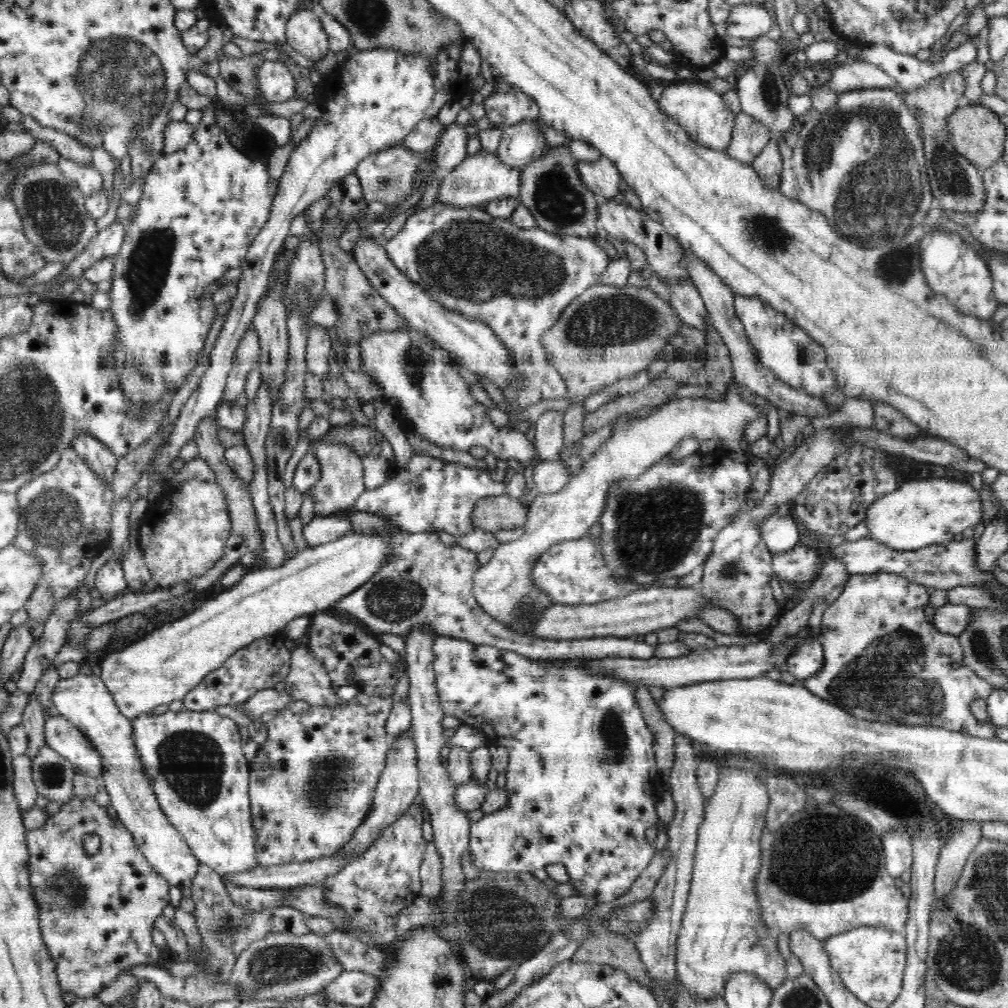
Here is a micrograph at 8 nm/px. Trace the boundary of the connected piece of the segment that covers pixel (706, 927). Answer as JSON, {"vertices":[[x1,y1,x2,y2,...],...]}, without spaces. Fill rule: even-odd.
{"vertices":[[722,767,713,795,705,802,705,814,699,828,690,894,684,917,682,917,676,948,676,969,679,982,702,999,722,997,726,980,732,974,754,974,774,991,787,982,785,959,781,956,775,940,766,930,754,882,761,866,760,840,766,831,765,818,769,794,765,783,749,769]]}

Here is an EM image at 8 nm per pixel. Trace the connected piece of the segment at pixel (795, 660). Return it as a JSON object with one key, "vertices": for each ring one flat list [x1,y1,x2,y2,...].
{"vertices":[[814,640,802,643,786,660,786,669,796,678,797,684,817,673,824,664,822,645]]}

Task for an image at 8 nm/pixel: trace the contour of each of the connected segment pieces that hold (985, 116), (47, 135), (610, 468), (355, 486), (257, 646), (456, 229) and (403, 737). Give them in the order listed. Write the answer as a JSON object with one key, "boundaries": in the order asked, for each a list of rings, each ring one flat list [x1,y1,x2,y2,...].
{"boundaries":[[[982,104,961,105,954,114,949,116,947,129,954,148,980,170,985,170,1001,160,1005,147,1005,126,992,109,984,107]],[[22,114,21,127,28,129,36,139,50,142,60,156,64,156,77,164,92,164,91,148,85,146,75,136,55,128,42,126,28,114]],[[732,385,727,388,725,394,720,400,711,401,704,397,689,398,684,397,680,399,672,399,657,409,648,414,646,418,635,418,630,414,620,414,614,420,614,432,612,436,602,442,602,445,596,453,586,462,585,466,580,468,580,472,575,474,573,478,566,484,566,487,560,492,554,494,539,494,532,500,529,505,527,514,527,521,524,524,525,532,517,539,511,542,502,543,496,548,493,558,486,564,479,568,474,573,473,578,473,593,478,601,478,607,484,609,490,618,498,621,498,623,514,630,521,635,529,634,529,626,538,618,541,617,542,612,550,609,553,604,541,592,542,588,536,588,531,581,531,572,534,570,534,564,538,562,538,558,550,550,550,546,557,542,569,541,580,538,584,534,589,534,588,530,600,520,604,507,607,504,609,491,615,483,621,481,632,481,639,478,640,475,646,473,654,464,661,463,661,461,682,441,686,438,718,441,720,447,726,448,730,454,730,458,734,459,736,463,742,462,748,464,750,457,747,456,747,446,745,441,746,426,752,429,753,421,762,416,762,410,766,409,768,401,746,389,744,391]],[[314,443,309,448,320,462,319,482,306,494,313,496,316,517,328,517,342,511,351,510,357,499,367,490,364,485,362,459,348,445,342,443]],[[272,633,254,639,247,647,237,650,223,665,208,673,186,696,182,698,184,710,202,712,216,706,228,706,248,701,256,692,274,688,284,681,290,670,291,651,284,645,284,636]],[[435,201,410,216,404,227,384,245,390,261,422,287,445,309,462,314,470,320,486,323,500,342,511,352,519,377,515,383,500,387,503,400,522,410,542,399,559,399,568,395,562,375,548,361,542,345,542,334,550,330,560,314,599,278,612,260,608,253,594,243,592,237,556,236,542,228,517,228,509,219,495,218,479,207,458,208]],[[408,731,398,733,391,744,391,749,387,752,385,768,377,782,373,802,364,822,358,826,350,842,344,844,334,855,347,857,348,855,362,854,380,836,380,831,386,826,402,816,406,809,414,802,419,794,418,784,418,757,416,754,416,743,413,737,408,735]]]}

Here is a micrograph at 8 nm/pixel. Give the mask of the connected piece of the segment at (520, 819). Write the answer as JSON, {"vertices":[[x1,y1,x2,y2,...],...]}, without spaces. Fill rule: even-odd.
{"vertices":[[436,636,434,644,433,669,436,673,436,687,441,701,444,716,456,716,461,724,478,728,487,739,487,745,504,746,509,752,507,780,505,790,508,793,508,804,493,813,485,813,478,821,472,822,469,834,469,860,472,865,493,874,532,873,537,868,545,868,548,864,560,862,566,867,570,886,576,888,578,895,593,898,598,903,612,902,628,894,633,882,641,876,655,855,655,843,646,839,646,830,659,820,656,810,656,780,657,762,654,752,654,733,646,724,643,712,636,699,636,685,613,676,605,676,601,672,591,672,581,662,584,658,554,659,554,664,533,660,511,650,500,650,495,646,477,645,470,641]]}

